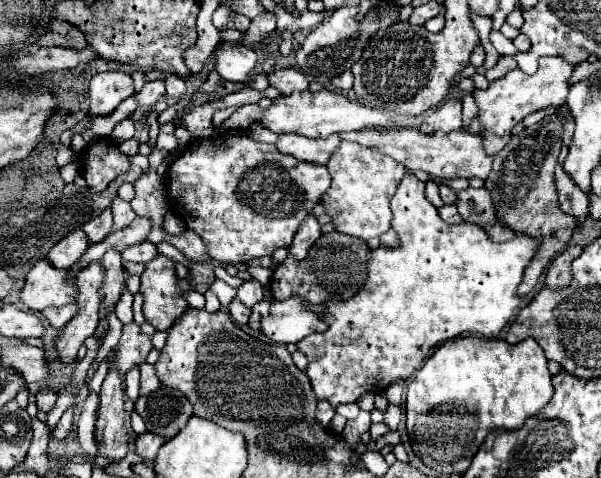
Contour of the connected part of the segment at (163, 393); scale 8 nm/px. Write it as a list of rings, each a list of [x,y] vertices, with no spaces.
[[[160,387],[136,401],[136,413],[144,419],[150,433],[172,439],[188,423],[192,407],[180,391]]]

